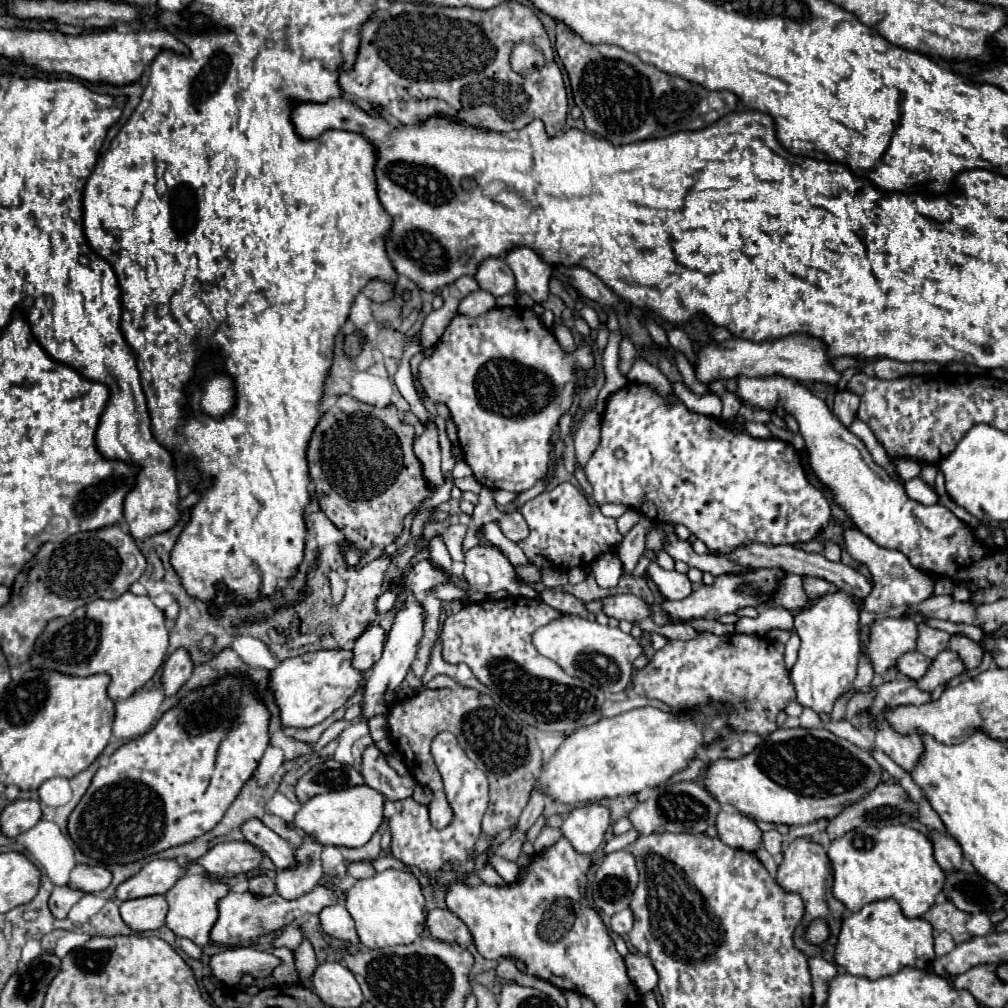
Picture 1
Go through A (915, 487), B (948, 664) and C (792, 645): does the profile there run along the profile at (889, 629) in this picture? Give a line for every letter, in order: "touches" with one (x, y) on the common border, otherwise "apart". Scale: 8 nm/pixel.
A: apart
B: apart
C: apart

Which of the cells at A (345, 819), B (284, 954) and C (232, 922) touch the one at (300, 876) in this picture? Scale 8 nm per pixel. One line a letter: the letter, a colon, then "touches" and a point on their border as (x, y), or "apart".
A: touches (313, 839)
B: apart
C: touches (297, 898)

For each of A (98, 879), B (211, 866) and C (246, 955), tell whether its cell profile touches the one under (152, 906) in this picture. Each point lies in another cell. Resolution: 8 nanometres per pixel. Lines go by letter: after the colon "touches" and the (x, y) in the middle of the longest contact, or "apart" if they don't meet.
A: apart
B: apart
C: apart

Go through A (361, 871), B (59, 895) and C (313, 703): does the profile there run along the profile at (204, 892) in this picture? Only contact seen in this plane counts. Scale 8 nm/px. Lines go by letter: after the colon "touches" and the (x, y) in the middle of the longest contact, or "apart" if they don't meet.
A: apart
B: apart
C: apart

